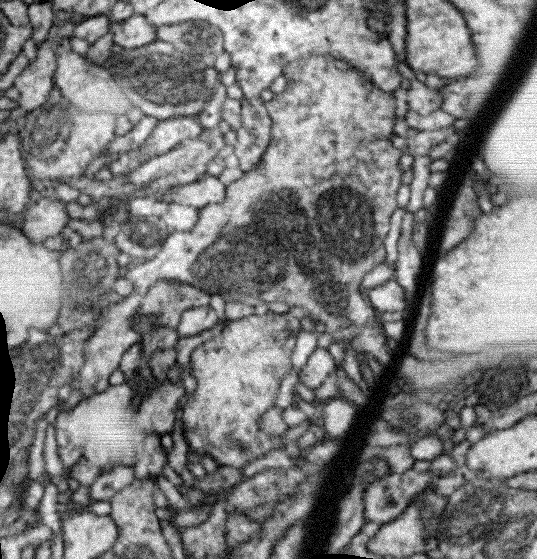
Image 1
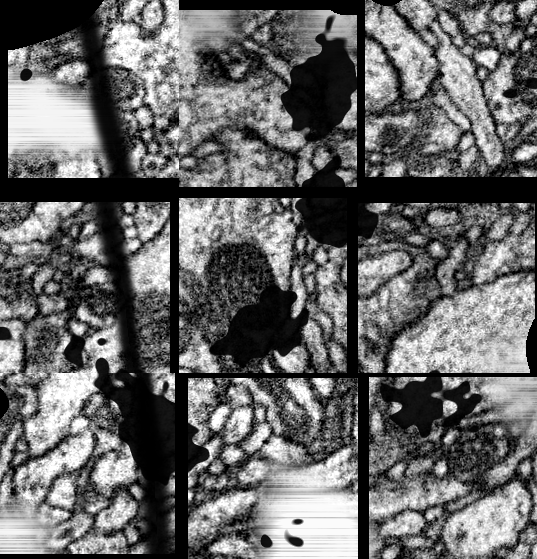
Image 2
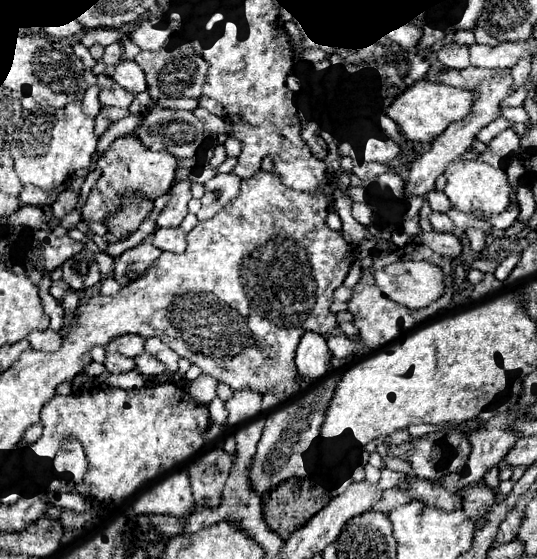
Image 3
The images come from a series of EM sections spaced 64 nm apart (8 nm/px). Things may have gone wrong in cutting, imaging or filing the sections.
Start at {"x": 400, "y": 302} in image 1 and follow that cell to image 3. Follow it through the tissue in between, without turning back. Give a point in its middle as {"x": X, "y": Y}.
{"x": 313, "y": 358}

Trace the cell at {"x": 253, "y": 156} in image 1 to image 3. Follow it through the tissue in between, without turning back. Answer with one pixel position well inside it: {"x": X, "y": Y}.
{"x": 224, "y": 188}

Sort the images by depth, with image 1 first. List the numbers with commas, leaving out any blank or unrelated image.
1, 2, 3

